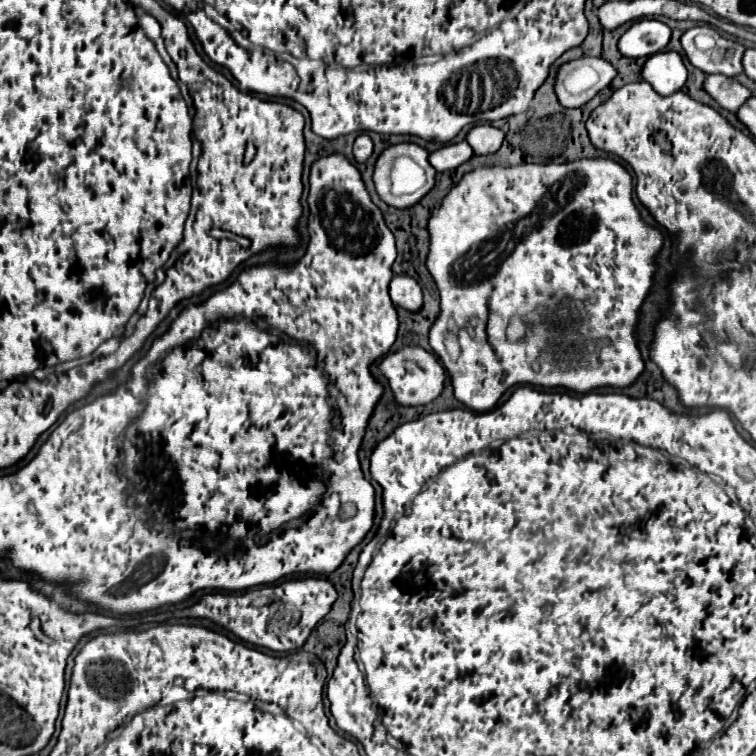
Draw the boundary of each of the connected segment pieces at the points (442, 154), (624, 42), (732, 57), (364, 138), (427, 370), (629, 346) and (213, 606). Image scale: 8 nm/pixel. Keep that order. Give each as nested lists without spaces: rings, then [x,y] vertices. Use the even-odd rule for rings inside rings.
[[[454,142],[454,144],[448,144],[448,146],[442,146],[438,150],[434,150],[430,156],[428,156],[428,162],[438,170],[438,172],[444,172],[444,170],[452,170],[452,168],[458,168],[460,164],[464,164],[466,160],[472,158],[472,148],[466,144],[466,142]]]
[[[638,20],[618,40],[618,50],[626,58],[652,56],[666,48],[672,30],[660,20]]]
[[[696,26],[696,28],[686,30],[682,34],[680,42],[682,42],[682,50],[684,50],[686,58],[690,60],[690,64],[706,74],[724,74],[724,76],[734,78],[736,74],[742,72],[740,60],[742,60],[746,48],[736,40],[728,40],[728,38],[720,36],[710,26]],[[698,36],[710,36],[714,40],[712,46],[706,50],[698,48],[696,46]]]
[[[360,134],[354,140],[354,156],[356,162],[366,162],[372,156],[372,138],[368,134]]]
[[[402,346],[380,362],[382,376],[390,382],[394,400],[400,406],[424,406],[440,396],[444,386],[444,368],[438,358],[420,346]]]
[[[580,158],[564,164],[552,162],[552,164],[520,164],[510,168],[500,168],[500,166],[476,168],[464,174],[462,180],[450,188],[440,208],[428,218],[428,232],[430,232],[430,248],[428,248],[426,268],[432,274],[436,288],[440,292],[440,312],[432,322],[432,328],[428,332],[428,342],[434,354],[448,370],[456,400],[468,406],[470,410],[486,412],[494,408],[500,396],[510,386],[518,386],[518,384],[544,386],[544,388],[562,386],[586,394],[602,386],[628,388],[644,372],[644,360],[638,348],[636,330],[640,322],[640,308],[646,296],[650,294],[654,274],[658,270],[656,258],[664,246],[664,234],[642,220],[632,200],[632,176],[620,162],[610,158]],[[478,244],[482,248],[482,254],[476,252]],[[494,280],[530,282],[530,288],[536,288],[534,292],[582,296],[582,302],[586,296],[594,296],[596,302],[586,304],[586,312],[588,312],[588,324],[604,326],[602,340],[598,342],[600,356],[586,358],[586,370],[560,372],[558,364],[562,364],[564,368],[564,358],[556,354],[552,362],[540,364],[538,372],[518,372],[516,366],[514,378],[506,376],[510,370],[508,366],[514,366],[518,362],[516,356],[506,358],[494,352],[494,348],[492,352],[484,350],[486,346],[490,346],[484,330],[488,318],[486,302],[494,290]],[[452,346],[458,348],[458,354],[450,352]]]
[[[308,576],[248,590],[244,594],[204,594],[194,604],[194,618],[208,618],[252,646],[268,648],[274,652],[292,652],[302,648],[312,628],[324,620],[336,600],[338,592],[330,580]]]

